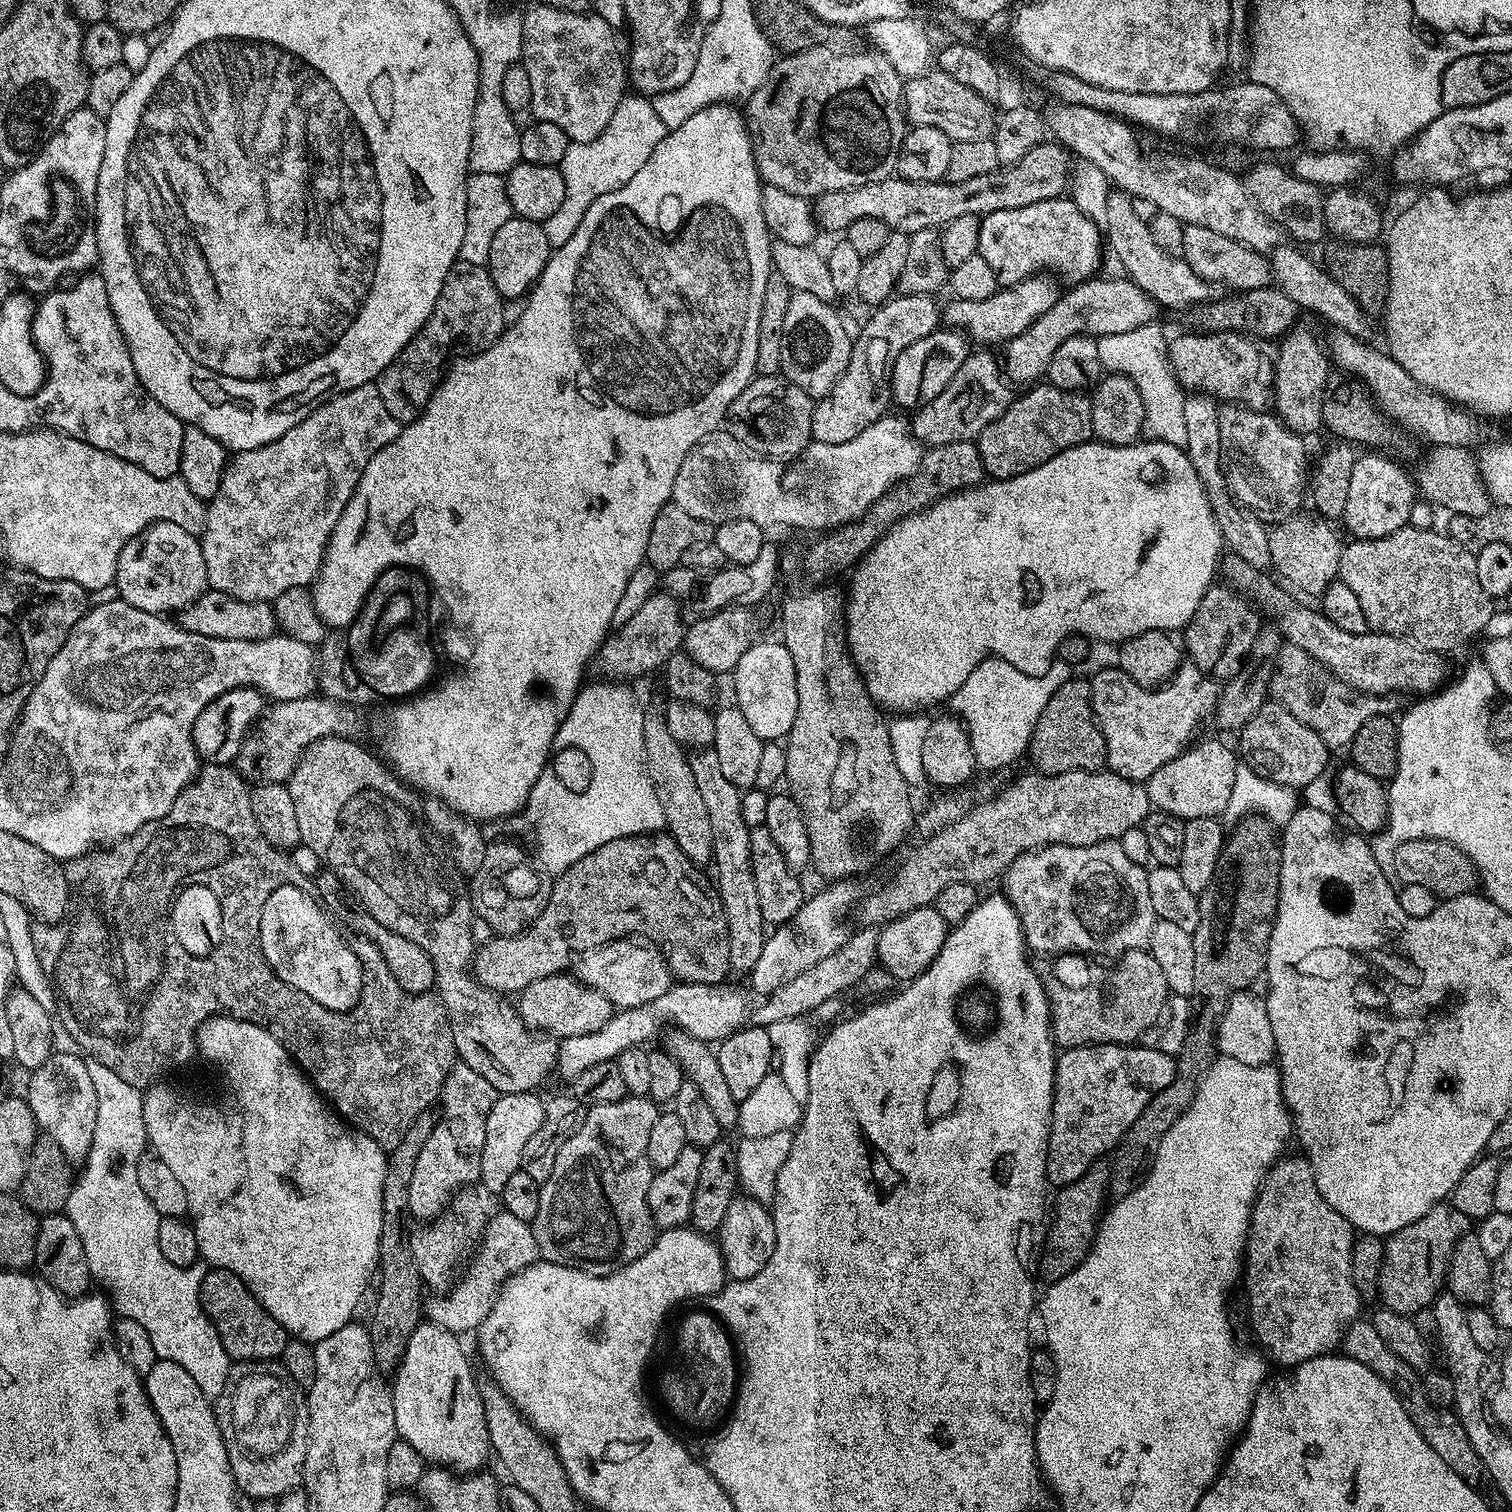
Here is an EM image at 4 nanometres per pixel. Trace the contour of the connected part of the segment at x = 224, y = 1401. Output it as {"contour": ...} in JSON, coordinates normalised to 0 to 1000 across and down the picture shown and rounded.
{"contour":[[[163,899],[151,904],[149,917],[142,927],[143,940],[146,942],[152,964],[153,976],[157,985],[162,990],[179,992],[198,985],[201,978],[201,968],[204,958],[204,924],[202,919],[192,911],[187,901],[182,899]]]}

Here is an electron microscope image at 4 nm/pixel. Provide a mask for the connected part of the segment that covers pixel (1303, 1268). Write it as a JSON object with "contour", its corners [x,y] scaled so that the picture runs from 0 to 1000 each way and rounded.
{"contour":[[[864,764],[851,765],[839,773],[831,794],[828,796],[828,810],[825,812],[825,824],[821,837],[821,852],[823,849],[825,876],[834,889],[833,891],[842,903],[850,902],[849,904],[854,906],[866,898],[879,896],[887,891],[892,878],[900,872],[901,858],[894,842],[894,826],[897,825],[897,815],[893,808],[888,806],[888,803],[874,792]]]}

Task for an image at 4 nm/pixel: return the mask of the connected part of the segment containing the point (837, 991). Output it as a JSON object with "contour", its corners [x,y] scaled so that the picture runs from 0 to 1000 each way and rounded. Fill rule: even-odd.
{"contour":[[[571,612],[569,616],[562,618],[560,623],[556,626],[549,634],[544,634],[541,639],[536,639],[536,642],[530,642],[528,647],[520,649],[520,652],[515,652],[515,655],[507,657],[505,661],[500,667],[500,672],[503,678],[507,679],[518,674],[528,674],[539,670],[540,667],[548,660],[558,659],[563,655],[567,650],[577,640],[580,640],[579,626],[581,626],[581,616],[579,613]],[[560,655],[560,656],[559,656]]]}

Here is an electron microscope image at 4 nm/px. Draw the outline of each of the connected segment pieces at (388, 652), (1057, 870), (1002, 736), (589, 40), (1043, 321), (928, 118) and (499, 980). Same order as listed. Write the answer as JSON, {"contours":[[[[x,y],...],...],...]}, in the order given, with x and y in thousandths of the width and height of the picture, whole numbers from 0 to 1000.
{"contours":[[[[263,375],[256,376],[252,381],[247,385],[247,388],[245,390],[245,393],[241,397],[241,399],[238,402],[238,405],[235,407],[235,411],[229,417],[230,421],[230,429],[233,431],[233,440],[235,440],[238,444],[238,447],[243,453],[247,458],[249,458],[251,460],[262,460],[259,462],[272,462],[282,456],[286,452],[286,446],[288,444],[288,434],[286,432],[287,429],[286,424],[283,422],[283,413],[282,413],[282,404],[280,396],[284,393],[284,387],[278,379],[276,378],[274,376]]],[[[729,556],[721,560],[705,560],[704,558],[695,558],[691,561],[686,561],[684,563],[676,565],[667,575],[663,580],[663,592],[669,597],[669,601],[675,607],[675,612],[677,615],[677,622],[683,630],[693,630],[692,631],[719,631],[722,634],[730,634],[728,632],[735,632],[740,634],[744,630],[749,630],[753,627],[759,628],[761,620],[763,618],[763,612],[766,608],[763,602],[763,597],[761,597],[761,583],[757,573],[751,572],[745,567],[741,556]]],[[[654,435],[648,438],[628,464],[629,470],[636,477],[640,487],[643,489],[646,506],[649,509],[663,508],[671,500],[679,498],[684,480],[687,480],[687,475],[689,475],[692,464],[694,464],[694,462],[697,462],[697,456],[709,449],[710,446],[710,442],[701,436],[696,438],[690,447],[676,446],[676,443],[661,435]]],[[[357,1],[355,5],[346,9],[347,11],[347,36],[345,43],[351,50],[351,74],[354,79],[366,81],[371,86],[374,86],[378,94],[390,94],[401,86],[401,81],[406,78],[409,67],[413,65],[414,40],[410,38],[407,30],[408,19],[405,19],[397,11],[388,8],[369,7],[362,1]]],[[[745,184],[728,185],[717,185],[713,188],[707,190],[702,195],[701,198],[697,200],[697,202],[694,202],[694,205],[692,205],[692,208],[689,208],[687,213],[684,213],[684,216],[681,216],[676,221],[673,221],[673,224],[667,225],[663,228],[663,243],[670,255],[680,255],[687,252],[693,245],[694,237],[697,237],[697,231],[700,231],[700,229],[702,229],[705,224],[711,222],[727,224],[734,221],[745,221],[745,218],[750,218],[756,214],[763,214],[763,199],[751,187]]],[[[614,46],[608,50],[603,51],[598,57],[598,73],[604,83],[620,83],[632,94],[634,93],[652,93],[658,91],[659,72],[657,67],[649,65],[642,58],[634,54],[628,49],[621,46]]],[[[441,552],[415,553],[401,557],[401,560],[388,565],[388,567],[380,570],[380,573],[365,582],[362,599],[345,616],[342,618],[326,618],[314,630],[312,645],[325,656],[343,657],[351,652],[351,649],[375,644],[382,633],[404,622],[410,622],[412,619],[427,619],[437,626],[442,634],[442,641],[448,649],[478,651],[481,649],[479,647],[483,646],[481,613],[479,601],[472,591],[471,593],[468,591],[463,577],[464,575],[451,563],[448,557]]]]}

